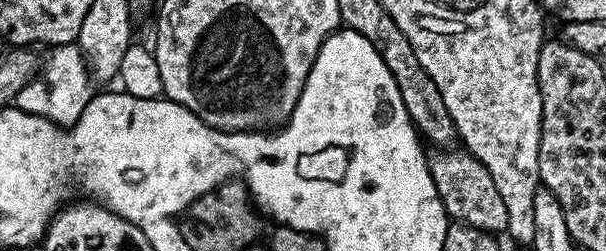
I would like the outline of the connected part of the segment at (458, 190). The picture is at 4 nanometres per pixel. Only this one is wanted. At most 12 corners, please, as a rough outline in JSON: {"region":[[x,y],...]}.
{"region":[[460,147],[427,154],[449,218],[493,235],[506,206],[484,164]]}

